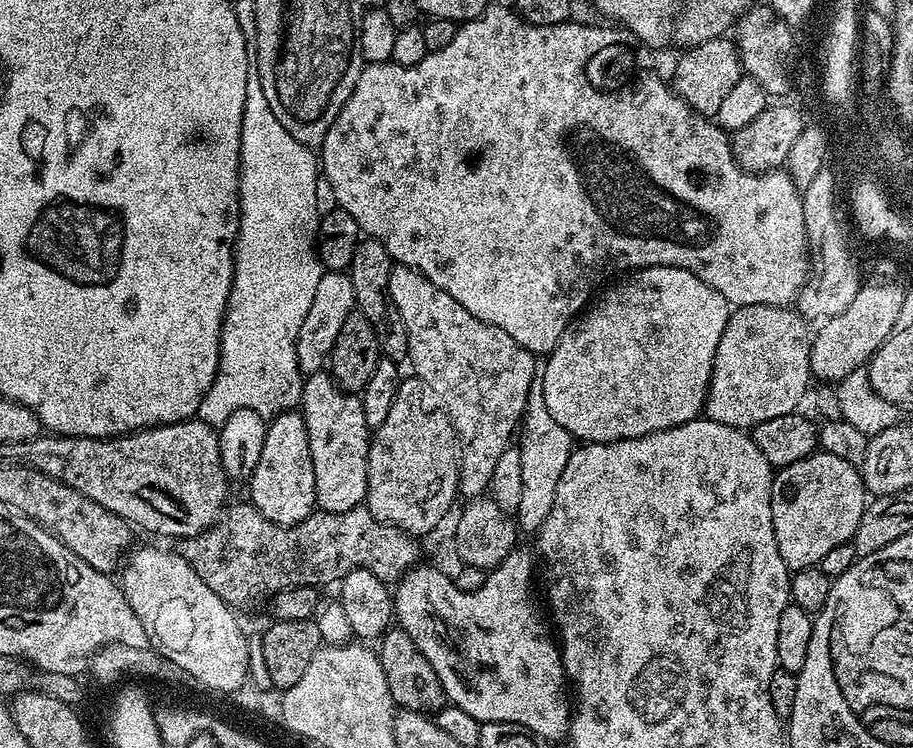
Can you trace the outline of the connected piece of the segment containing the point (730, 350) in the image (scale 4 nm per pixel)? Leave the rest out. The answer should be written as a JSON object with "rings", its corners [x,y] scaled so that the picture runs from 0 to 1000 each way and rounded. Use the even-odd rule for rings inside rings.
{"rings":[[[831,406],[806,412],[798,421],[795,441],[791,441],[791,457],[786,457],[786,468],[782,473],[775,529],[771,535],[774,560],[791,564],[801,572],[823,575],[830,570],[830,564],[840,564],[842,559],[857,559],[857,553],[872,551],[875,540],[883,535],[887,524],[885,508],[890,507],[887,489],[888,467],[886,429],[866,410]]]}

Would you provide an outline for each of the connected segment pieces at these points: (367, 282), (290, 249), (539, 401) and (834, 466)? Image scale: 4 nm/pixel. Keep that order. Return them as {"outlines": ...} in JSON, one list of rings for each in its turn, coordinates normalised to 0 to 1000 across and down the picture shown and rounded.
{"outlines":[[[[406,318],[393,322],[388,334],[387,349],[380,358],[380,369],[386,374],[389,410],[410,436],[410,447],[414,452],[414,463],[419,480],[442,484],[447,481],[447,448],[445,436],[436,420],[436,414],[425,397],[425,373],[430,356],[429,341],[418,329],[418,324]]],[[[263,273],[263,306],[256,333],[254,390],[250,416],[241,439],[241,488],[234,511],[219,539],[218,560],[240,570],[256,548],[283,548],[291,559],[323,547],[329,537],[333,508],[324,477],[327,443],[340,416],[353,357],[348,342],[337,342],[337,297],[285,294],[285,273]]],[[[588,505],[581,516],[572,571],[567,578],[567,598],[572,612],[572,671],[567,701],[573,710],[575,706],[576,710],[586,713],[594,703],[598,687],[602,687],[602,676],[607,676],[611,644],[629,603],[629,586],[620,575],[616,575],[616,570],[611,570],[611,564],[602,559],[602,548],[598,548],[595,507]]],[[[895,602],[888,610],[853,627],[846,638],[843,682],[848,693],[848,725],[852,725],[857,751],[861,751],[865,762],[895,758],[913,730],[932,723],[940,709],[940,698],[944,698],[947,672],[949,654],[941,624],[927,618],[927,612],[918,612],[918,607]]]]}

